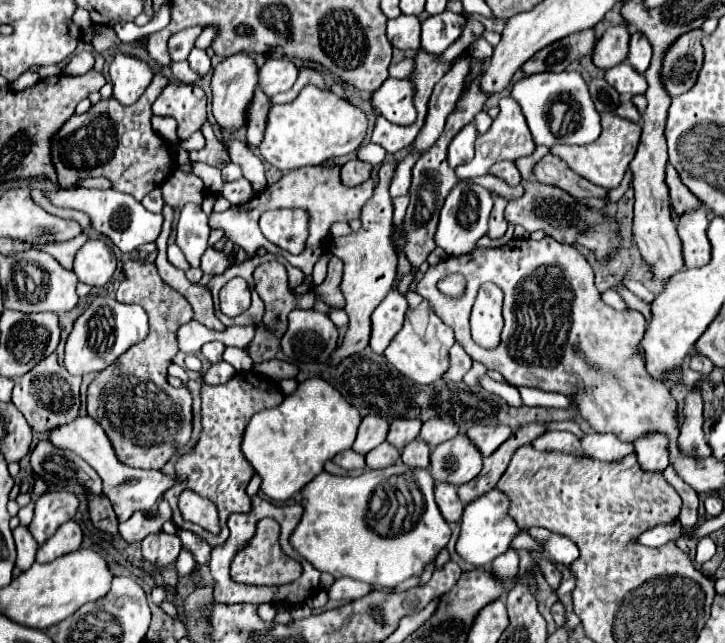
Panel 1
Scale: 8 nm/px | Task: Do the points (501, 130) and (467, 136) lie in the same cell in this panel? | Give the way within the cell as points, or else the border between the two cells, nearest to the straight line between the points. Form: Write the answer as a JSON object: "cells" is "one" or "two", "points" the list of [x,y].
{"cells":"two","points":[[455,170],[459,166],[469,163],[474,158],[475,142],[477,139],[477,135]]}

